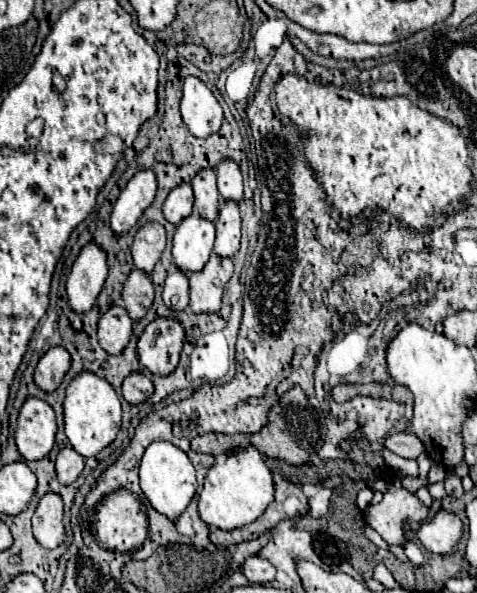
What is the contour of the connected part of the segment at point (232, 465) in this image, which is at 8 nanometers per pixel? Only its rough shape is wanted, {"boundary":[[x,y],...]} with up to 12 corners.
{"boundary":[[256,448],[214,464],[198,500],[220,530],[256,522],[274,480]]}

